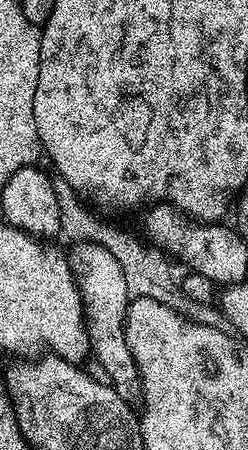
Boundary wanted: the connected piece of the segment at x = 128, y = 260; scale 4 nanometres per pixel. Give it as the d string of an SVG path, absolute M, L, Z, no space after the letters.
M58 175L51 177L53 191L56 192L57 202L60 208L60 223L62 225L62 236L71 237L72 242L92 241L101 247L105 247L117 258L121 265L121 271L125 271L127 280L127 290L132 298L144 297L145 299L157 299L157 303L169 305L174 308L184 308L188 304L188 299L180 289L177 277L171 274L168 258L163 250L148 247L146 244L138 245L135 241L130 241L127 237L122 237L115 229L110 229L107 225L102 225L99 221L94 221L85 210L79 206L80 194L71 186L64 177Z

